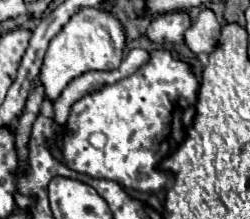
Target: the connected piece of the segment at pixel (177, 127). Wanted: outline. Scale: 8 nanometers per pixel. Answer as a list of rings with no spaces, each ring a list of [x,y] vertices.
[[[153,50],[135,74],[117,84],[105,84],[73,104],[63,138],[67,166],[93,178],[113,180],[137,192],[161,190],[169,174],[157,170],[157,164],[185,138],[181,114],[187,106],[195,104],[197,90],[199,80],[187,62],[175,60],[167,50]]]

